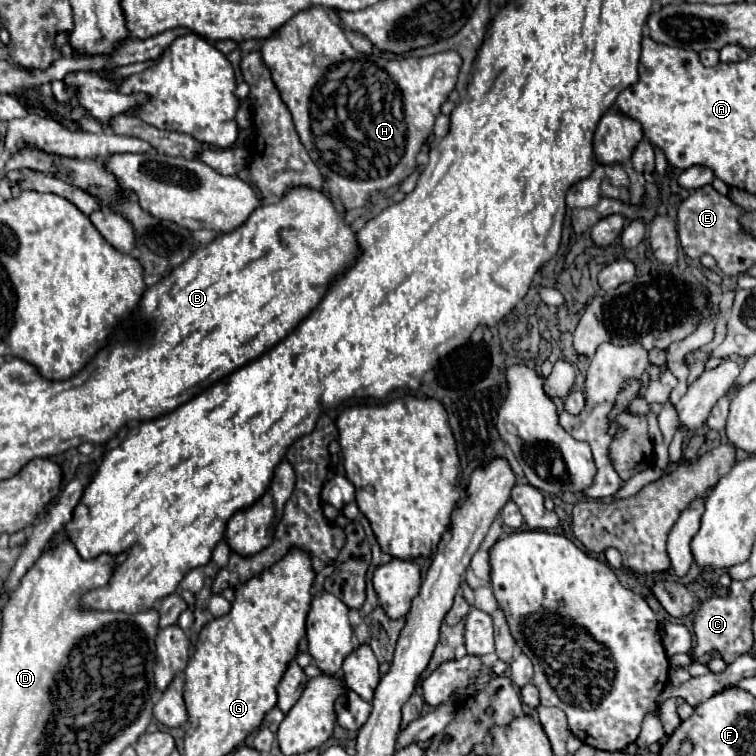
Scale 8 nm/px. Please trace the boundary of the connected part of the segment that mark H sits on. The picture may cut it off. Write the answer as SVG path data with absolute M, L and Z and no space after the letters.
M308 8L288 20L276 36L262 42L262 58L272 72L272 80L280 90L282 102L288 106L296 132L308 150L310 158L320 164L326 178L332 202L342 204L346 210L362 208L372 192L384 192L402 184L416 168L416 154L428 140L434 120L442 104L456 86L462 60L456 52L446 50L422 58L382 58L364 56L352 48L342 28L336 26L326 10Z

